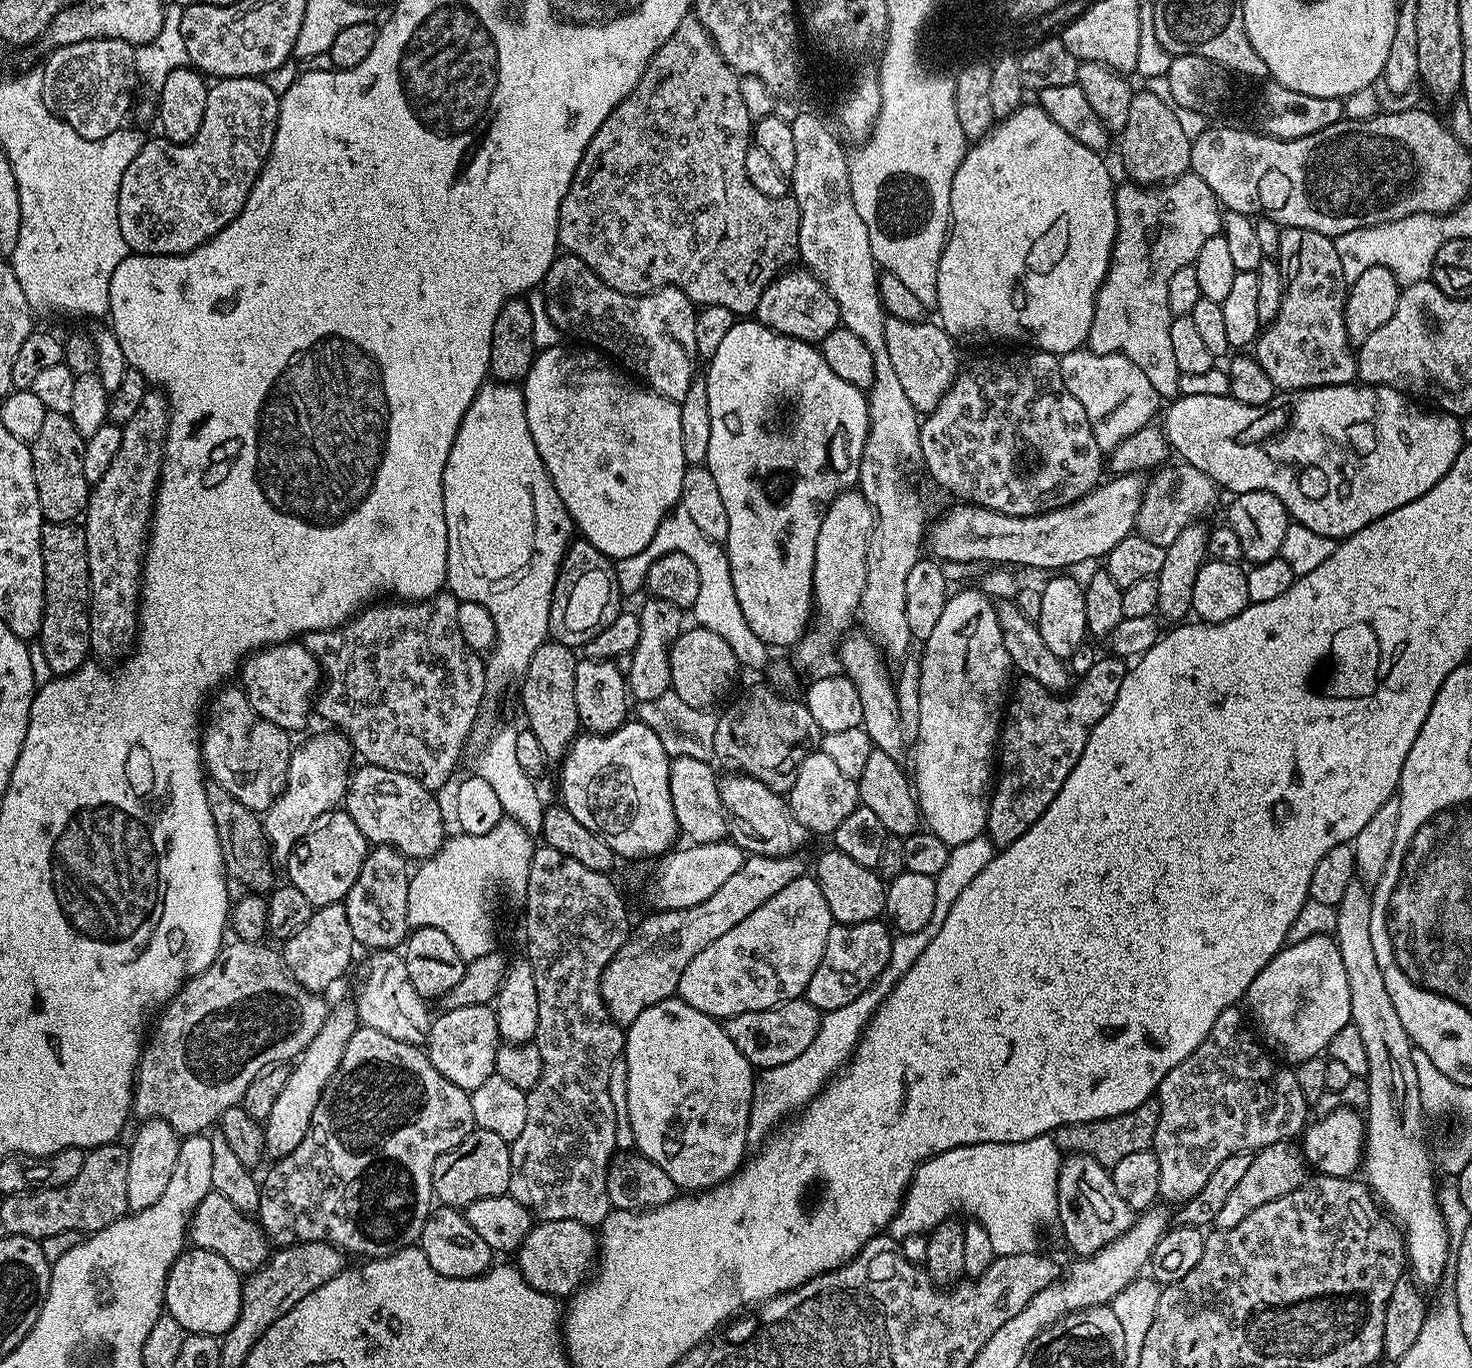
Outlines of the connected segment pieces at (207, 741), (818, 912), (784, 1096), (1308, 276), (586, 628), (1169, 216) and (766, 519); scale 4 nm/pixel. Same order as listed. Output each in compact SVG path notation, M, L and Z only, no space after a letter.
M221 687L207 705L200 754L211 783L222 786L226 794L234 794L234 798L252 812L263 814L284 792L293 737L282 730L282 726L274 726L274 722L262 718L262 714L250 706L243 688L228 687Z
M811 875L799 876L770 902L762 902L750 918L726 930L682 970L676 996L702 1014L727 1018L750 1010L766 1010L787 1000L799 1000L822 962L826 938L833 926L830 906Z
M987 835L970 838L970 842L962 842L962 846L951 849L946 858L946 866L942 866L942 870L935 877L934 910L929 924L916 933L893 935L890 960L886 962L882 974L878 974L873 984L862 994L858 994L854 1002L848 1003L847 1006L838 1006L838 1010L823 1013L814 1042L810 1042L810 1046L802 1054L798 1054L794 1062L786 1062L786 1066L777 1068L766 1068L759 1073L758 1083L752 1090L747 1128L747 1140L751 1147L756 1148L764 1143L771 1131L781 1123L780 1116L786 1115L791 1109L797 1111L799 1108L806 1107L813 1097L823 1090L824 1085L848 1063L857 1042L860 1041L865 1028L872 1020L872 1015L880 1009L884 999L894 990L902 974L906 974L906 970L910 970L910 966L918 962L930 938L934 938L934 934L942 930L942 922L946 922L946 914L950 914L950 906L958 902L958 894L962 894L962 890L966 890L966 886L970 886L970 882L974 882L974 878L978 878L978 874L982 874L986 866L990 866L993 855L994 845Z
M1285 228L1280 234L1278 263L1284 269L1284 297L1282 306L1278 306L1276 317L1263 325L1260 335L1256 338L1254 355L1258 366L1266 370L1266 378L1270 378L1277 390L1286 392L1353 383L1358 376L1358 356L1346 334L1346 281L1342 274L1342 262L1338 262L1335 239L1318 234L1314 230Z
M573 539L564 551L554 582L548 619L549 637L573 650L583 649L590 638L594 638L594 634L602 634L602 630L606 630L606 626L618 618L622 610L620 600L622 601L622 580L617 565L589 540Z
M1189 170L1176 180L1159 186L1145 186L1124 182L1116 188L1116 237L1108 273L1096 295L1094 318L1090 322L1087 351L1094 354L1122 354L1150 378L1150 386L1162 398L1172 398L1180 392L1180 371L1174 362L1174 346L1170 343L1172 311L1166 302L1166 282L1174 270L1195 264L1202 242L1221 235L1222 205L1214 190Z
M755 318L741 319L726 334L725 340L718 346L718 354L714 354L707 361L708 373L703 377L706 382L706 398L710 398L710 450L706 467L710 470L710 474L714 474L714 482L718 485L718 490L722 494L722 503L726 505L726 515L730 517L730 534L726 541L726 551L728 553L728 561L730 562L730 578L734 582L734 594L738 594L738 604L742 606L742 614L746 617L746 622L750 626L750 630L754 630L754 634L758 634L758 638L762 638L762 642L769 646L775 644L788 644L795 646L803 637L805 632L809 631L810 621L814 616L814 601L812 598L812 567L814 566L814 546L818 542L818 530L822 530L822 518L826 514L828 507L834 502L834 498L839 492L849 491L854 484L854 474L859 473L860 459L864 453L864 445L868 442L868 398L865 389L854 386L844 379L838 378L838 374L834 374L834 370L830 370L830 366L826 366L826 358L822 358L819 347L814 344L807 344L801 340L795 340L789 336L778 334L774 330L770 330L766 326L762 326L759 320Z

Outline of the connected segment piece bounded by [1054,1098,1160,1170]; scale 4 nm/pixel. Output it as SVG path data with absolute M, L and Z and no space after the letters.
M1153 1098L1142 1102L1142 1106L1134 1110L1126 1110L1126 1114L1114 1114L1110 1118L1094 1122L1063 1124L1056 1129L1054 1139L1061 1153L1092 1156L1102 1167L1111 1170L1121 1158L1151 1149L1154 1130L1158 1130L1159 1113L1159 1099Z

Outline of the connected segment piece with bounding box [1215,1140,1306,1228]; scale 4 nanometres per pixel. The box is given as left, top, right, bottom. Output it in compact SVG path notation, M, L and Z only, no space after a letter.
M1279 1140L1270 1146L1259 1149L1253 1155L1246 1175L1234 1186L1234 1190L1222 1205L1222 1210L1216 1219L1216 1228L1233 1228L1250 1214L1250 1210L1258 1210L1258 1206L1266 1206L1266 1202L1274 1202L1282 1198L1282 1194L1290 1194L1299 1184L1306 1179L1306 1161L1299 1143L1292 1140Z

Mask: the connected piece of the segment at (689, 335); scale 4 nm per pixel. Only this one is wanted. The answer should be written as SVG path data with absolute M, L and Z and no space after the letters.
M560 254L544 276L542 291L543 315L548 315L550 323L558 326L558 330L565 337L573 336L576 340L585 340L586 343L609 352L614 359L621 360L616 362L623 365L629 373L639 377L647 387L653 388L658 394L677 402L686 398L686 390L690 390L697 375L698 357L694 342L694 326L698 308L681 288L658 288L644 296L627 296L608 286L586 262L582 262L576 256Z

